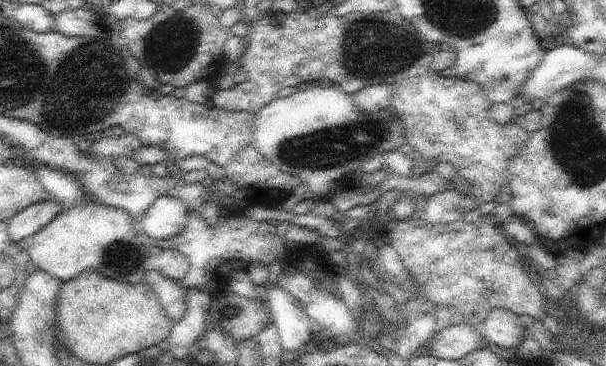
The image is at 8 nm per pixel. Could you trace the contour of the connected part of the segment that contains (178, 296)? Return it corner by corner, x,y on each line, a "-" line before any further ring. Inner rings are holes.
147,269
143,283
155,291
171,321
178,322
185,317
188,310
187,289
181,282
163,275
161,271

